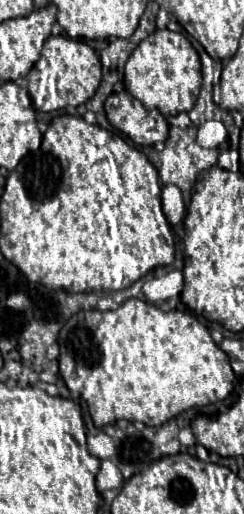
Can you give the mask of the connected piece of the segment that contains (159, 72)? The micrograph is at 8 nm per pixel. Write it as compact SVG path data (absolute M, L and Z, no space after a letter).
M156 29L148 35L128 57L124 68L126 89L142 101L148 109L158 109L164 117L178 115L180 111L190 111L198 97L202 83L200 75L200 57L190 41L179 32L168 29Z

